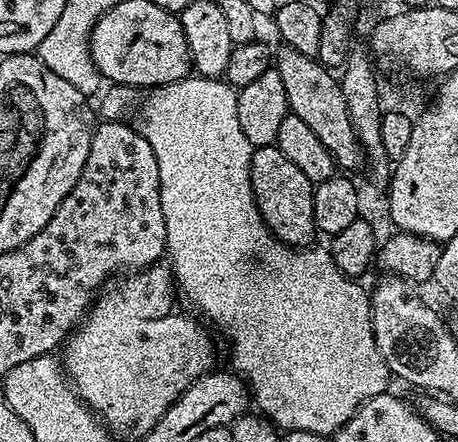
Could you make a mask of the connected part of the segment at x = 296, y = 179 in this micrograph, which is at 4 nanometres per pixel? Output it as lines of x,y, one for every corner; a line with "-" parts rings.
276,144
253,148
250,183
258,211
272,235
287,245
311,246
312,236
318,233
314,219
314,182
306,179

